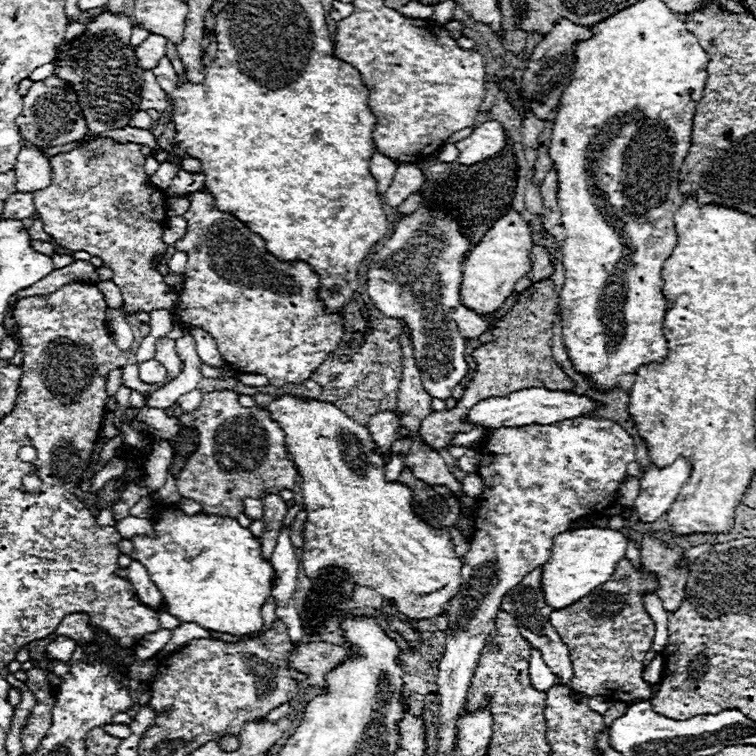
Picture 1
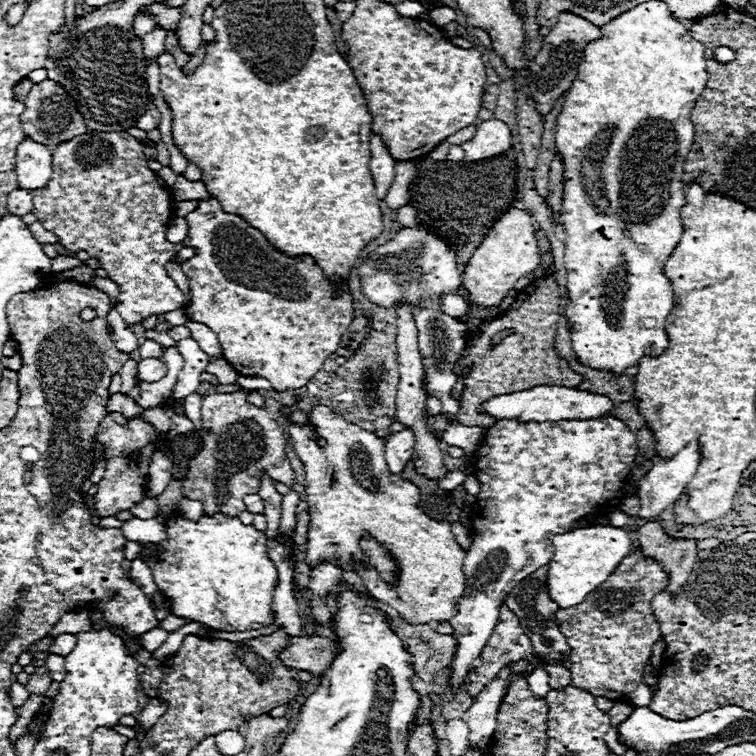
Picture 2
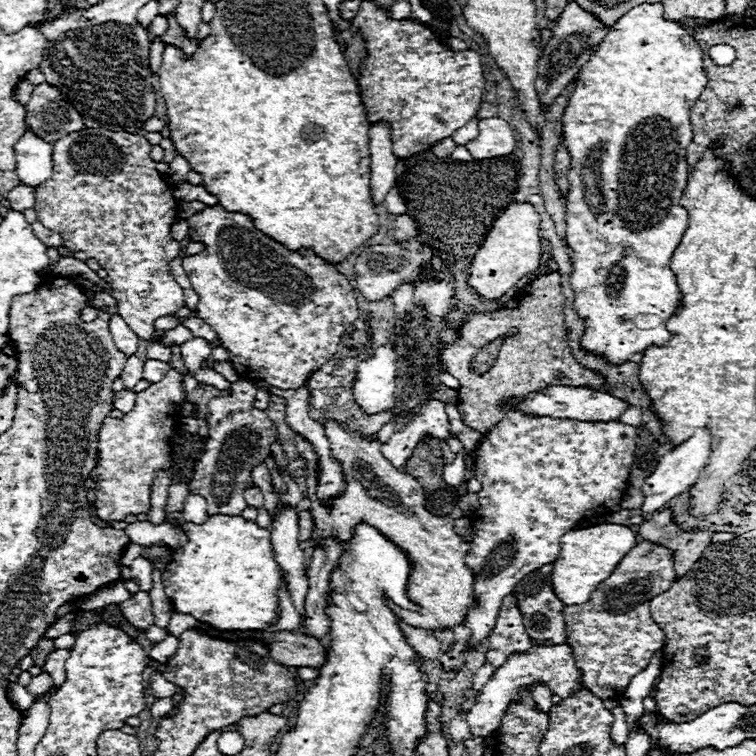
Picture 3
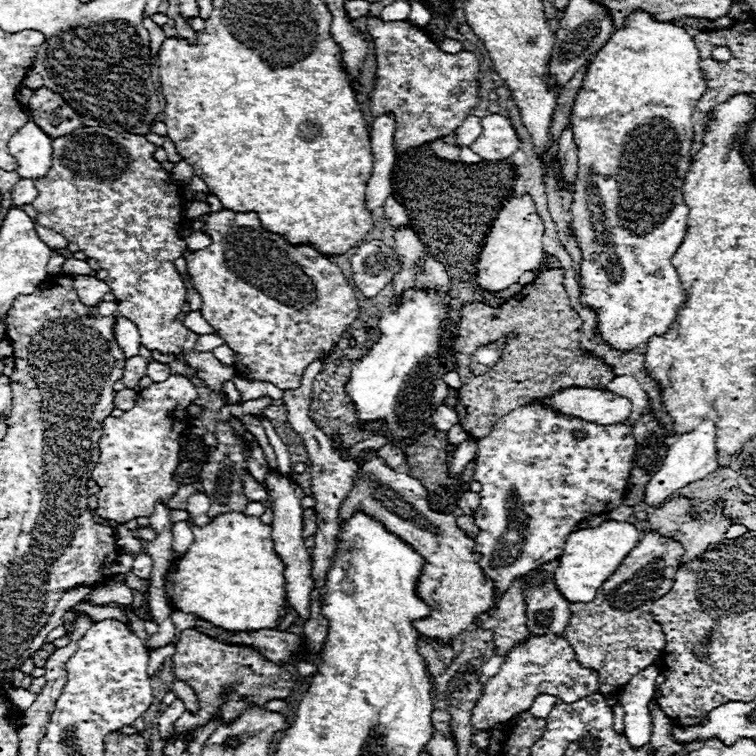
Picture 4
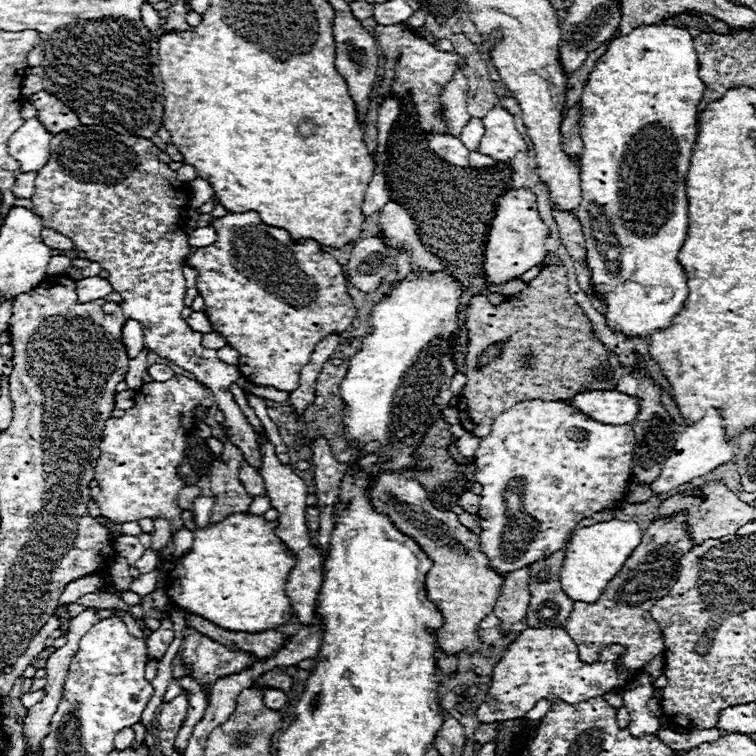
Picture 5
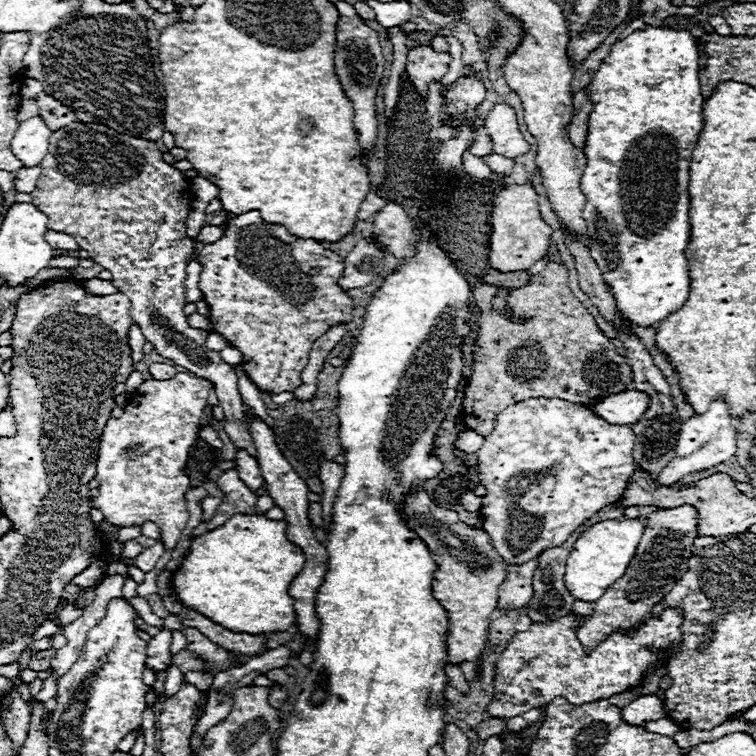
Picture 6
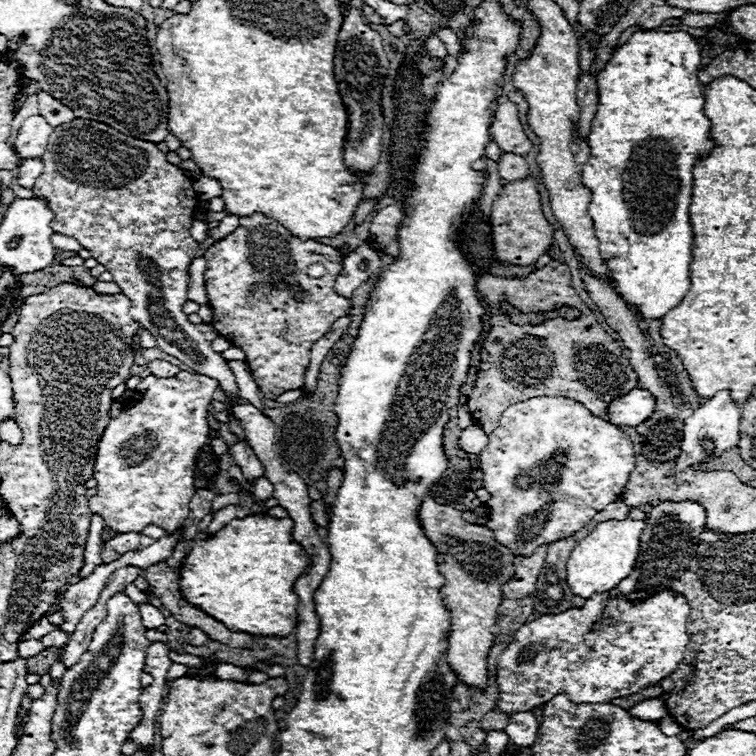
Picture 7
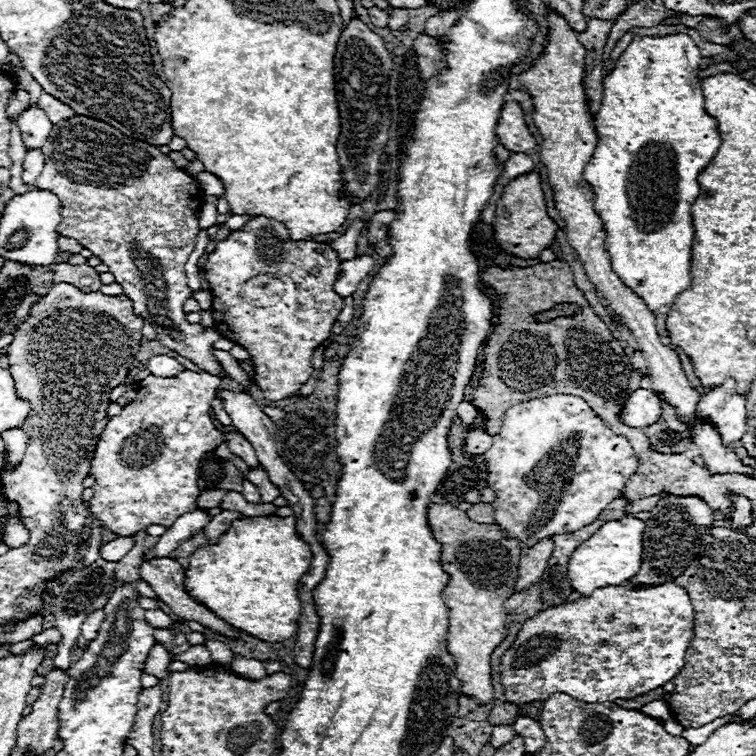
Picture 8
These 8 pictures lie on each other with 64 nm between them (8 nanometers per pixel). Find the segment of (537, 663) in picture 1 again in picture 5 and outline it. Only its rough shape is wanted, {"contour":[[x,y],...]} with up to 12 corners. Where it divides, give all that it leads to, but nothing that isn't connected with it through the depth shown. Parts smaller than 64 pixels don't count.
{"contour":[[540,700],[524,720],[544,718],[550,710],[550,700]]}

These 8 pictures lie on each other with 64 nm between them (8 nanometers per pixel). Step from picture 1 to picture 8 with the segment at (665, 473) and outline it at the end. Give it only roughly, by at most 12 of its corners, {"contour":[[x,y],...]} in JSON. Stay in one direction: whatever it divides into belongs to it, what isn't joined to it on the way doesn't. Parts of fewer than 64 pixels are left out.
{"contour":[[734,380],[706,390],[698,418],[728,446],[746,432],[746,394]]}

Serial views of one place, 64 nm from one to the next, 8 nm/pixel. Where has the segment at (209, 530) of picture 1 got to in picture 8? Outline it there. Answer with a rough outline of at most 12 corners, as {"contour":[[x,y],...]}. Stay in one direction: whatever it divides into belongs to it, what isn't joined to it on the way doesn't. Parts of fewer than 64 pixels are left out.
{"contour":[[294,516],[198,548],[188,592],[264,642],[298,632],[310,546]]}

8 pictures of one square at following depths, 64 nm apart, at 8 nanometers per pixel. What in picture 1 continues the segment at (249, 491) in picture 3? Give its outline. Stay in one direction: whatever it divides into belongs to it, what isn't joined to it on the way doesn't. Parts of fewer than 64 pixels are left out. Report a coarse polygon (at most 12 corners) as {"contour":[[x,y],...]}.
{"contour":[[244,498],[244,512],[258,520],[264,516],[260,498]]}

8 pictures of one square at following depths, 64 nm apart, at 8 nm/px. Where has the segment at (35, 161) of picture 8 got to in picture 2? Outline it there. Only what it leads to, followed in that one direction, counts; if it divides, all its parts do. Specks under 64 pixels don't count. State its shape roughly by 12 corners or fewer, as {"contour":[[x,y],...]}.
{"contour":[[16,188],[8,194],[10,214],[34,210],[32,190]]}

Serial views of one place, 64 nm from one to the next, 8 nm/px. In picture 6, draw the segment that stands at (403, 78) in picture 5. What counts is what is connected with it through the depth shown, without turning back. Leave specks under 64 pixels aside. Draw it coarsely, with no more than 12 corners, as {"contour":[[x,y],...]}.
{"contour":[[430,46],[408,52],[406,72],[418,94],[442,80],[450,54]]}

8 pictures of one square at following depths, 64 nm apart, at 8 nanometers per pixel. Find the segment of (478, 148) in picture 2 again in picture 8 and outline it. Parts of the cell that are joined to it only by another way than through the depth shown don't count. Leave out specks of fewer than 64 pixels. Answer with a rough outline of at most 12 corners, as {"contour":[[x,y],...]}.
{"contour":[[520,102],[504,104],[496,136],[512,152],[530,152],[530,134]]}

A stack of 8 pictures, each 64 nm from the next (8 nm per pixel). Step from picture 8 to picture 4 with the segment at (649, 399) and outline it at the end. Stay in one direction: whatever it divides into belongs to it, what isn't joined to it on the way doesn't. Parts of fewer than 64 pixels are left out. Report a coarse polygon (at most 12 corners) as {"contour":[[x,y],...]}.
{"contour":[[568,388],[550,400],[558,412],[596,424],[622,424],[628,398],[594,388]]}

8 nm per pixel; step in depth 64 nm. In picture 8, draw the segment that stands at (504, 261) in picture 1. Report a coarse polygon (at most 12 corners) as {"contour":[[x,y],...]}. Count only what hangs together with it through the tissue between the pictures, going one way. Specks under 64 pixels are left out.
{"contour":[[538,172],[504,186],[494,238],[538,258],[558,232]]}

